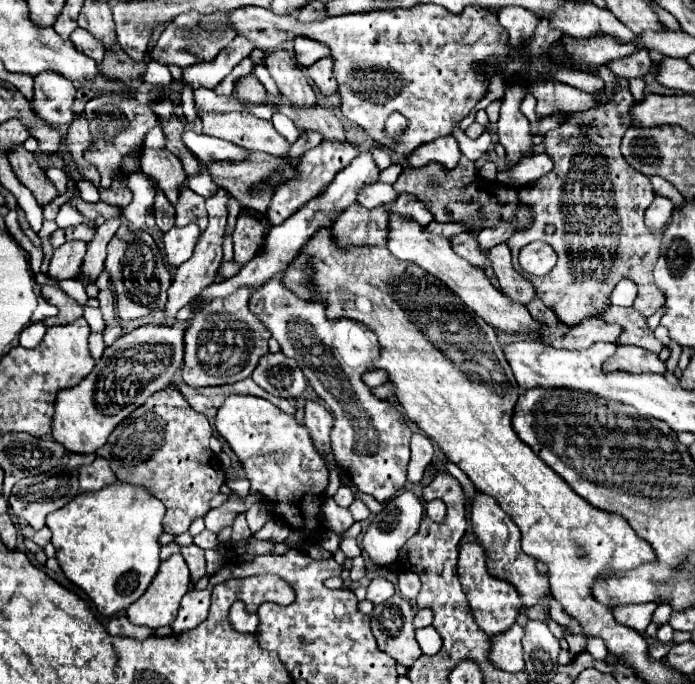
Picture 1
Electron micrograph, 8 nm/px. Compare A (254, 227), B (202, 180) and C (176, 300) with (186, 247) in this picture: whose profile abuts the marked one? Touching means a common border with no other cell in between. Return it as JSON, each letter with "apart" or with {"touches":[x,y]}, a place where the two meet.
{"A":"apart","B":"apart","C":{"touches":[192,251]}}

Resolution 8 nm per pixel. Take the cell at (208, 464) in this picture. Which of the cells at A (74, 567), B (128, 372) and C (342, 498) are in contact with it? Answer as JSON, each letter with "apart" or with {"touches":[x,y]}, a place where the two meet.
{"A":{"touches":[152,494]},"B":{"touches":[130,413]},"C":"apart"}

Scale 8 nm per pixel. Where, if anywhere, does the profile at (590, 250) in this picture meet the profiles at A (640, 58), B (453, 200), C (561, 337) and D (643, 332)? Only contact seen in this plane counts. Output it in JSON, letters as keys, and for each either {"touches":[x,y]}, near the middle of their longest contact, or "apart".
{"A":{"touches":[622,77]},"B":{"touches":[517,196]},"C":{"touches":[583,319]},"D":{"touches":[639,312]}}

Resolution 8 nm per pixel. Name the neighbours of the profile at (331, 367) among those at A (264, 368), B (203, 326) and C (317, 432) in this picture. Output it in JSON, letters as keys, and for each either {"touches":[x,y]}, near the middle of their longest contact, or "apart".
{"A":{"touches":[299,366]},"B":{"touches":[256,317]},"C":{"touches":[331,426]}}

